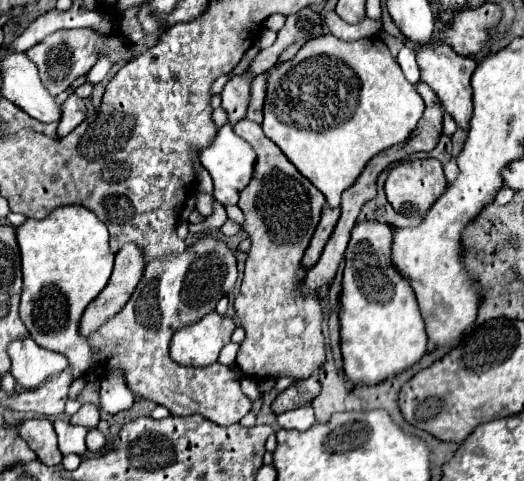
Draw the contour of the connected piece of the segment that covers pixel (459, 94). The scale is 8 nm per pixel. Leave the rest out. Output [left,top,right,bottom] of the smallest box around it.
[414,44,476,130]

